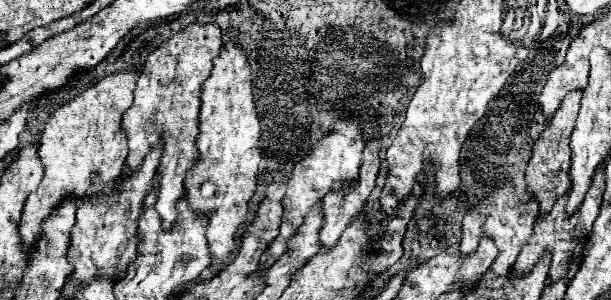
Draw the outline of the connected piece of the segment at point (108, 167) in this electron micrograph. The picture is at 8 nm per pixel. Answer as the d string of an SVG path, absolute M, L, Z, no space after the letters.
M134 64L130 68L104 76L98 84L60 106L46 120L38 150L44 164L44 178L40 186L28 196L20 220L20 234L26 244L32 244L36 240L42 230L44 218L68 194L74 194L76 204L80 204L86 196L94 196L116 184L116 178L122 174L128 156L126 136L122 136L120 120L132 104L132 90L140 72L142 64Z

